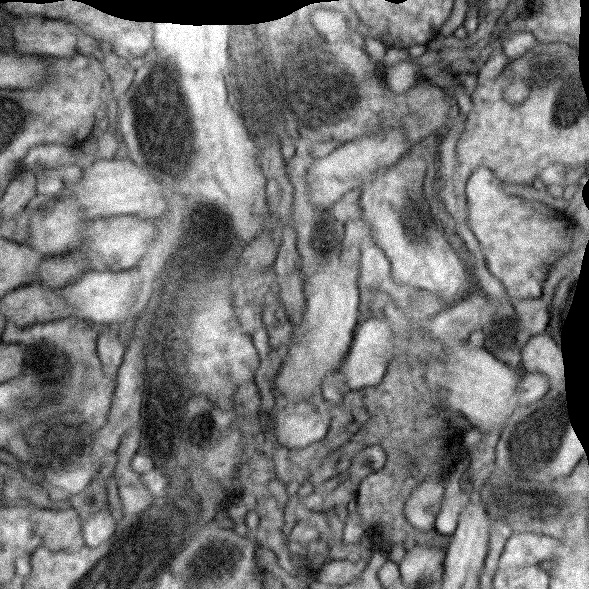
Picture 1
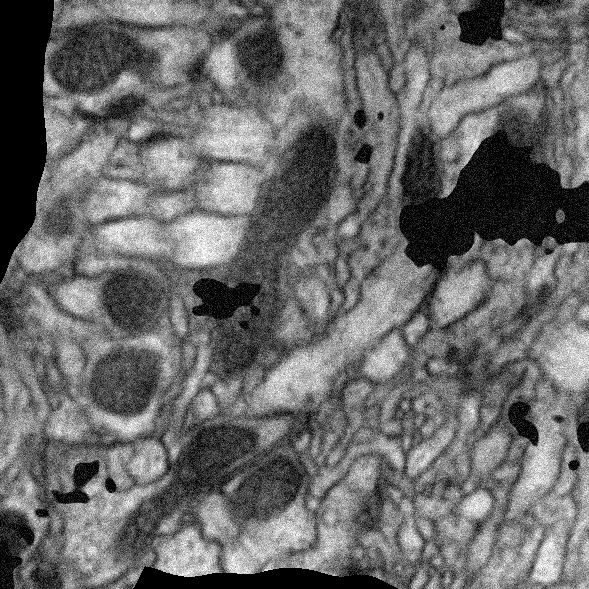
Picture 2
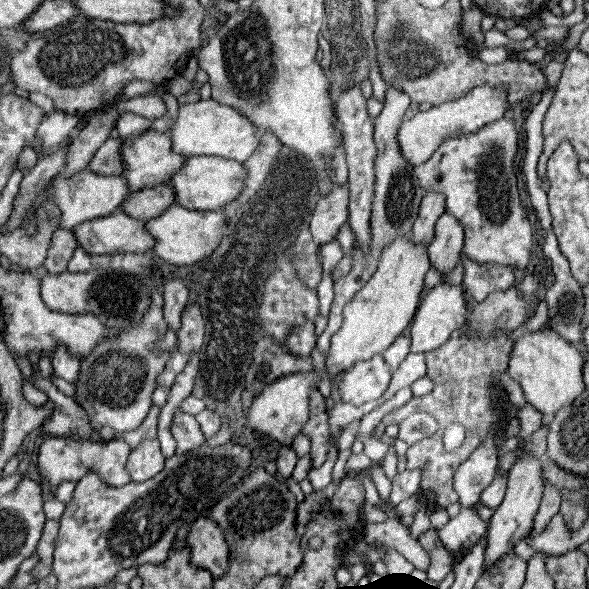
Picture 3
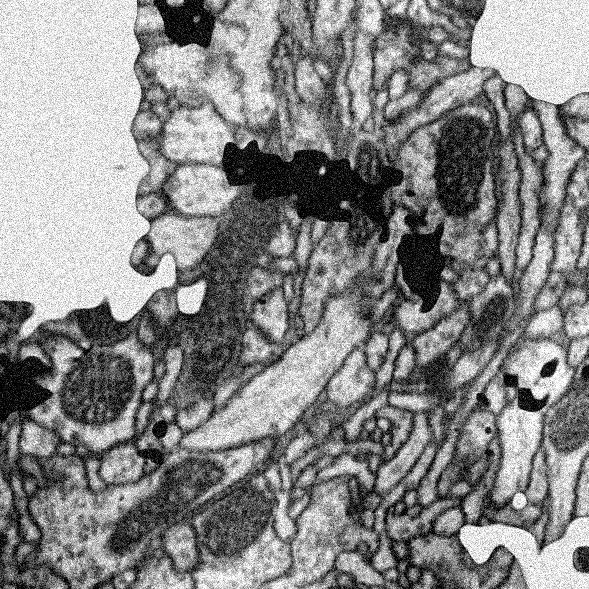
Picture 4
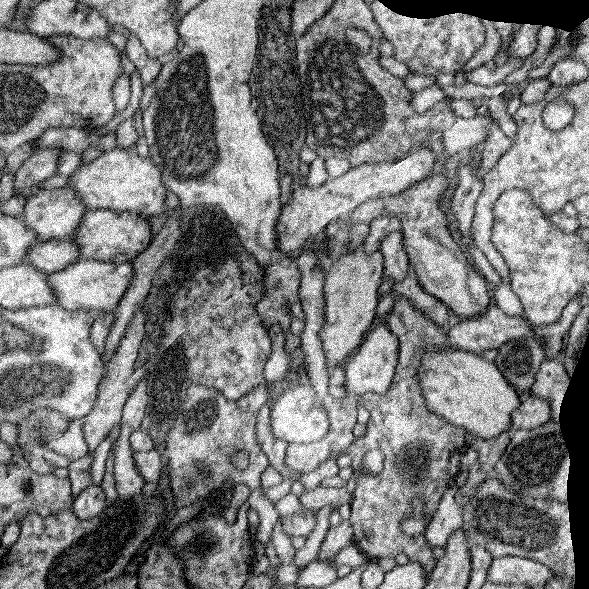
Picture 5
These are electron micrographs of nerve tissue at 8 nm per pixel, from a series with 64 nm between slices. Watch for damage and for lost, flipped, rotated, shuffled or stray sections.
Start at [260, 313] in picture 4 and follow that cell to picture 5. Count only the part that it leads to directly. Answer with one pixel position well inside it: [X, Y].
[253, 402]

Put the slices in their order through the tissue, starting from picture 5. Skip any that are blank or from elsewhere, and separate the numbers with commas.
5, 1, 3, 2, 4

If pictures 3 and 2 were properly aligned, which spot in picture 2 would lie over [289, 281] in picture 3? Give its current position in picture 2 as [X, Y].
[306, 256]

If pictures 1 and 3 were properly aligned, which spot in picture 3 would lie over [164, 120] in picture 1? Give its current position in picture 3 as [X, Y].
[253, 66]

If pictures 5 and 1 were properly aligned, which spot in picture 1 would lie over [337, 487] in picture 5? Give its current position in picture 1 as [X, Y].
[341, 487]

